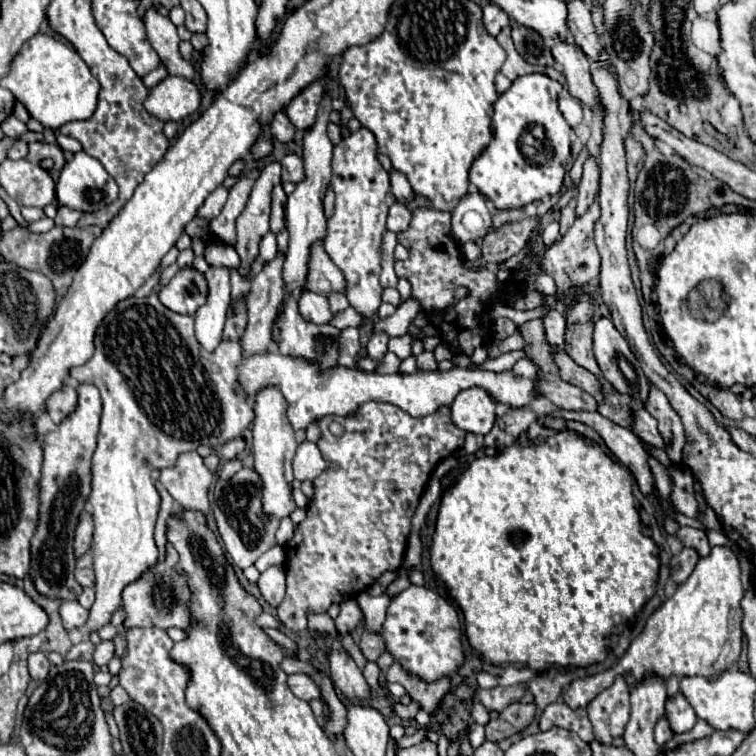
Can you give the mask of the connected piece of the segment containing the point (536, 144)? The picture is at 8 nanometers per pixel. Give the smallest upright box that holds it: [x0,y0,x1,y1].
[469,73,571,209]

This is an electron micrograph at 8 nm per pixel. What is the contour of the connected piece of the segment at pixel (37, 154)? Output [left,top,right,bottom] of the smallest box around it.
[27,141,65,173]

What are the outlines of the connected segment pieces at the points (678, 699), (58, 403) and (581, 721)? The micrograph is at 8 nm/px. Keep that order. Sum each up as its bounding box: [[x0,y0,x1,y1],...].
[[665,693,697,733],[47,385,77,423],[539,701,593,743]]

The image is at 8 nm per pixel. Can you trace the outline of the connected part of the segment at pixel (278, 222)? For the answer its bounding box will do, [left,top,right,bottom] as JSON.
[271,185,285,233]

